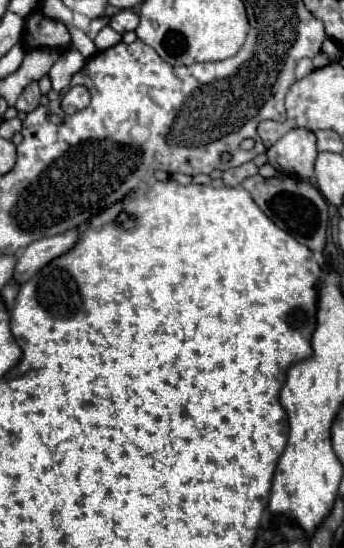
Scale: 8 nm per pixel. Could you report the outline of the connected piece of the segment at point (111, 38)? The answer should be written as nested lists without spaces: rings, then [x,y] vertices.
[[[104,27],[98,35],[96,35],[96,39],[94,39],[94,43],[96,43],[96,47],[100,49],[100,51],[106,51],[108,47],[114,47],[116,43],[120,43],[122,41],[122,35],[120,33],[116,33],[112,27]]]

